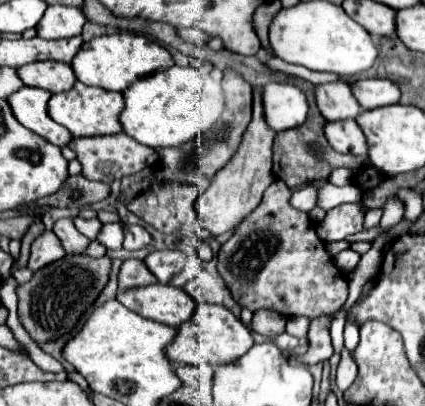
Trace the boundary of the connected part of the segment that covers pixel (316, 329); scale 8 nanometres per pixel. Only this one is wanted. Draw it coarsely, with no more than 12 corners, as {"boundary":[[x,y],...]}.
{"boundary":[[333,318],[311,320],[309,350],[295,356],[311,366],[331,358],[329,326]]}

